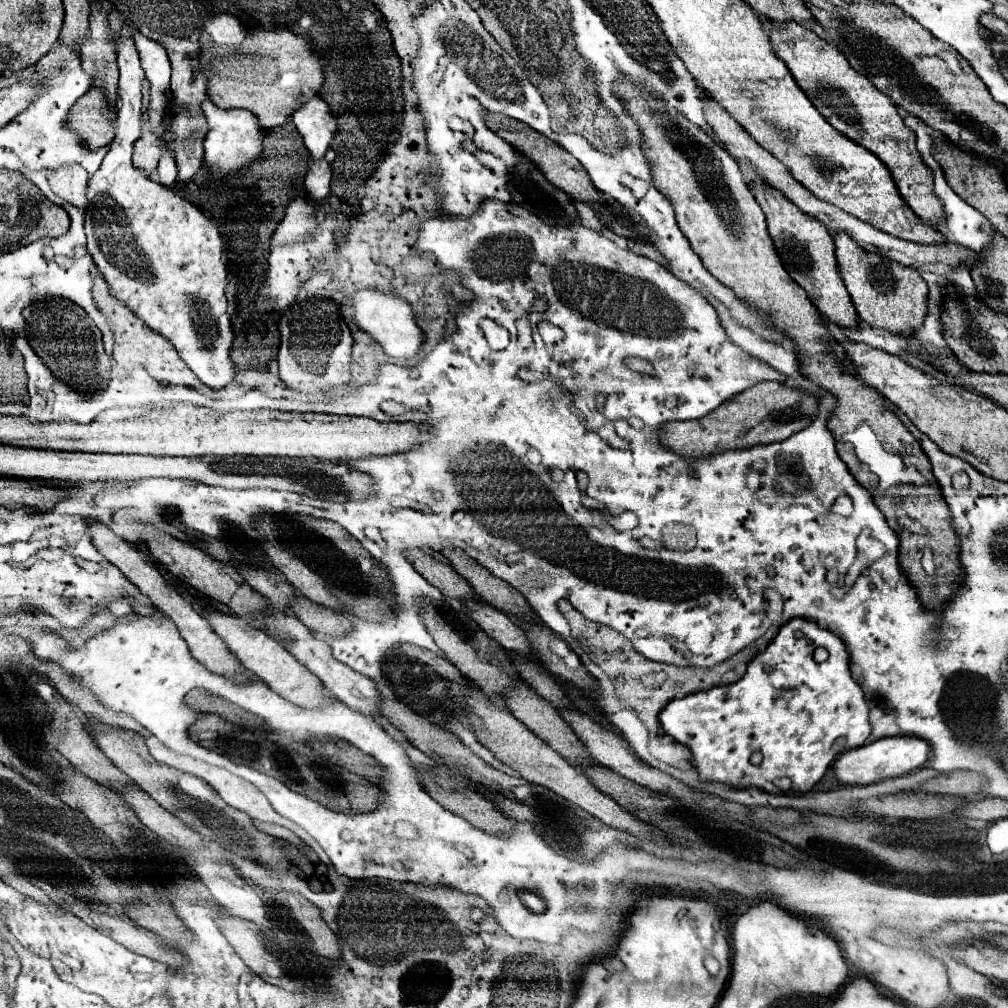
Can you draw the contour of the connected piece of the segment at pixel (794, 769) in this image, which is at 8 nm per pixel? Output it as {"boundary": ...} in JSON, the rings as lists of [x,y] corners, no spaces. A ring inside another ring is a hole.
{"boundary":[[[789,620],[781,626],[773,642],[749,662],[747,672],[741,680],[671,700],[671,704],[663,708],[659,720],[669,736],[691,750],[695,768],[703,780],[727,782],[739,788],[755,786],[765,792],[779,792],[775,788],[775,780],[789,776],[793,780],[793,790],[807,792],[825,776],[831,762],[835,762],[837,752],[831,746],[837,738],[843,736],[847,740],[843,750],[867,744],[867,738],[871,734],[867,710],[869,708],[863,698],[863,690],[851,676],[847,648],[841,638],[837,638],[829,630],[819,628],[815,622]],[[819,646],[829,652],[829,658],[825,662],[813,660],[813,652]],[[755,752],[763,754],[763,760],[759,764],[751,762],[751,756]]]}

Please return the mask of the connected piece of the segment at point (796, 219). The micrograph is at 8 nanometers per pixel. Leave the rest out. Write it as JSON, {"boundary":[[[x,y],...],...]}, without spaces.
{"boundary":[[[751,184],[751,190],[763,208],[767,216],[767,228],[775,242],[777,254],[781,256],[785,270],[791,274],[791,278],[805,288],[811,302],[817,306],[817,310],[833,324],[843,328],[855,328],[859,322],[859,316],[855,312],[855,306],[851,302],[851,296],[845,288],[845,282],[839,274],[837,260],[835,260],[835,242],[829,230],[817,222],[815,218],[803,214],[791,200],[783,196],[783,192],[771,188],[771,186],[755,186]]]}

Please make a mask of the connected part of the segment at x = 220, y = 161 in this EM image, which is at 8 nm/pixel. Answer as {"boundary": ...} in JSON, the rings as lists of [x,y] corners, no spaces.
{"boundary":[[[209,98],[203,102],[205,120],[209,124],[209,132],[205,136],[205,164],[209,170],[221,178],[229,178],[239,174],[243,168],[251,166],[261,158],[263,152],[263,138],[267,136],[267,130],[259,126],[255,114],[249,110],[221,110],[217,108]]]}

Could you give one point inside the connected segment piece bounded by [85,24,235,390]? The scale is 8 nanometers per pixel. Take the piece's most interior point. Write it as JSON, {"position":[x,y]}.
{"position":[161,257]}

